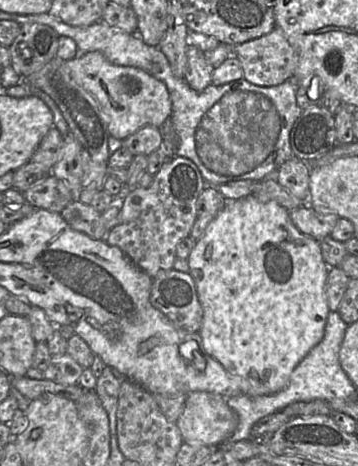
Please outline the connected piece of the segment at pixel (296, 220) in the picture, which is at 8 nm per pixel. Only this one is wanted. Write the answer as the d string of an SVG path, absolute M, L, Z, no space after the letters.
M304 204L290 211L290 218L294 226L303 234L320 241L331 235L339 217L334 214L322 214L310 205Z

